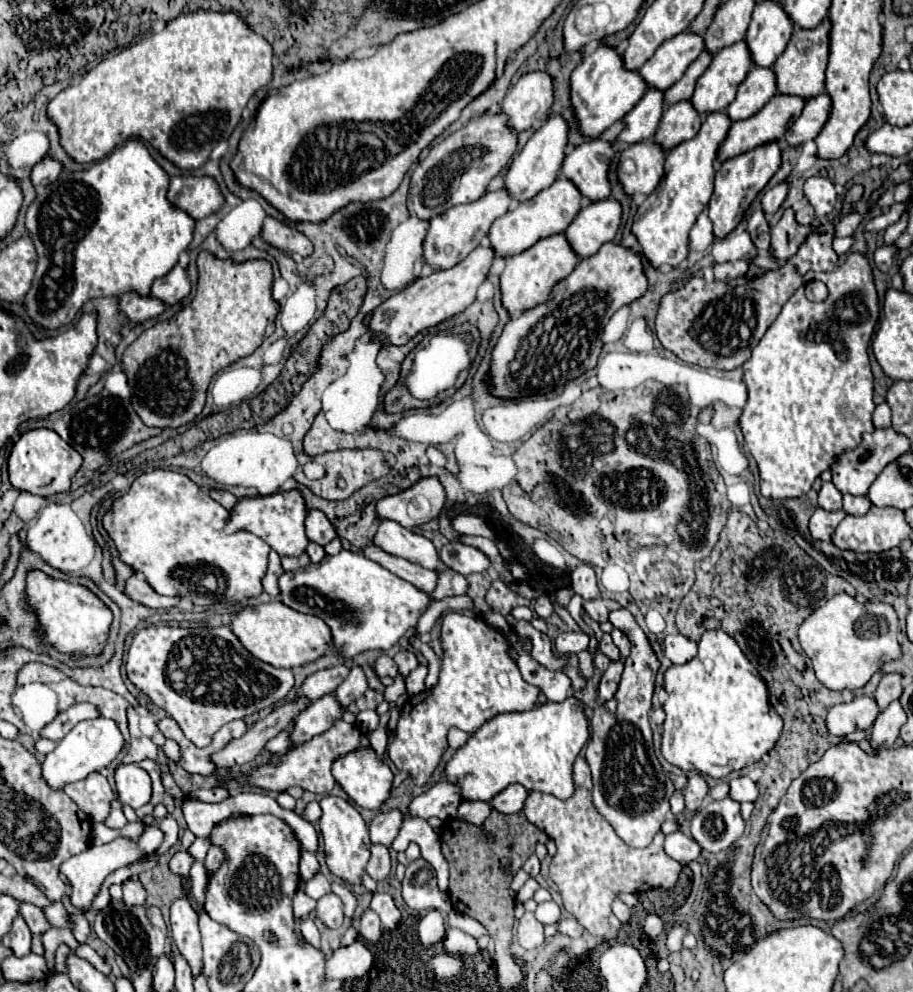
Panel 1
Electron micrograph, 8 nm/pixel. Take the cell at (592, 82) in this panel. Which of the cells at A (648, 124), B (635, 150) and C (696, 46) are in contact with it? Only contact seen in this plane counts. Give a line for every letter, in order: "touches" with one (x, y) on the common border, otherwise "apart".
A: touches (635, 104)
B: apart
C: touches (643, 80)

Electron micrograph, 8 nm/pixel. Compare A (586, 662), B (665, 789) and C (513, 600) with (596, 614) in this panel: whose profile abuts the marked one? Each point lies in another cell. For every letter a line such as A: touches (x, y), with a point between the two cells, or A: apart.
A: apart
B: touches (612, 611)
C: apart

